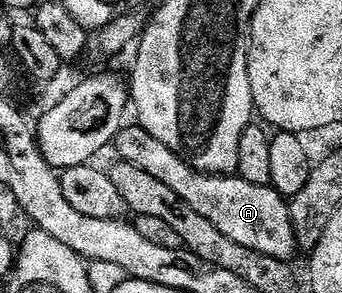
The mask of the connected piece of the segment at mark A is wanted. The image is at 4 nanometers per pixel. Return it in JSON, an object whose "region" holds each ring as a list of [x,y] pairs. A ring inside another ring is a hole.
{"region":[[[136,124],[122,125],[115,139],[116,150],[116,157],[120,161],[135,164],[135,168],[139,168],[141,171],[149,173],[150,176],[155,176],[155,180],[167,184],[167,188],[171,188],[171,192],[175,192],[175,196],[179,196],[179,200],[183,204],[187,204],[187,208],[192,208],[195,212],[199,212],[199,216],[211,220],[211,224],[215,224],[215,228],[219,228],[219,232],[223,232],[223,236],[235,240],[235,244],[243,244],[243,248],[252,248],[254,252],[263,252],[263,256],[275,256],[275,260],[283,260],[287,263],[292,263],[293,257],[298,257],[299,251],[295,240],[295,228],[291,224],[289,215],[289,203],[278,190],[273,189],[272,185],[260,186],[251,184],[239,176],[199,172],[188,166],[178,154],[171,152],[171,148],[167,148],[167,144],[155,140],[155,136],[151,136],[142,126]]]}

